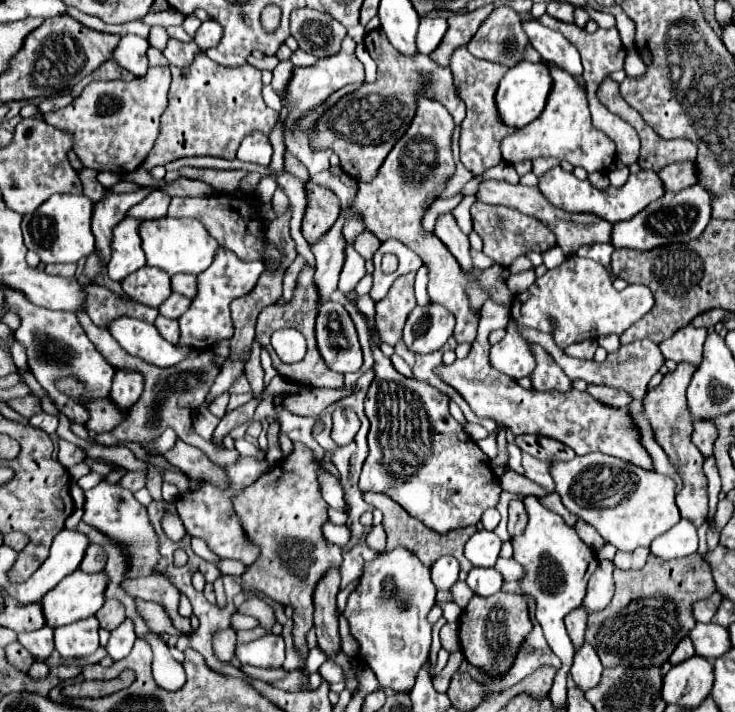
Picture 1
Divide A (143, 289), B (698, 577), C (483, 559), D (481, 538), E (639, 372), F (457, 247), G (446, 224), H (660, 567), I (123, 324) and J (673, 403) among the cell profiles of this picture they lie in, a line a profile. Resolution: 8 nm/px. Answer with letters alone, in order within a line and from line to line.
A
B H
C D
E
F G
I
J

